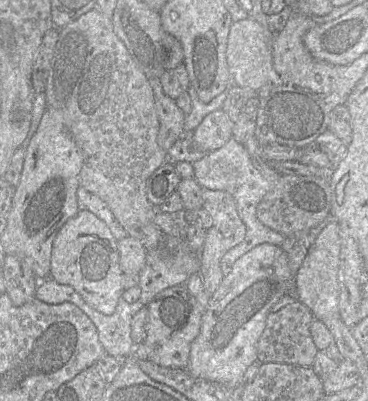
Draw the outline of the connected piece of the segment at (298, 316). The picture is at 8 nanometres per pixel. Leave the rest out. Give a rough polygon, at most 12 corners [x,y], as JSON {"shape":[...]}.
{"shape":[[298,300],[269,312],[256,362],[311,367],[318,351]]}

